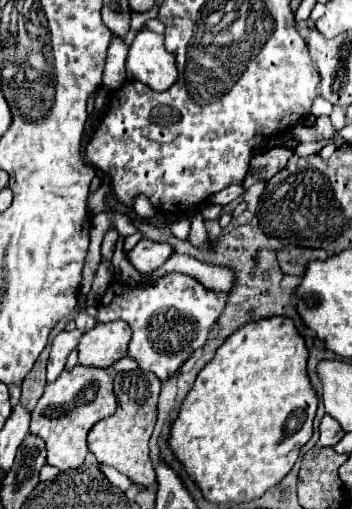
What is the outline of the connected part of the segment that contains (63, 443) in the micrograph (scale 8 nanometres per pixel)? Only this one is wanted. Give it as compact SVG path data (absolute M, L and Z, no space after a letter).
M77 365L73 371L63 371L57 381L47 383L43 397L35 405L35 411L31 413L31 433L41 437L47 445L47 463L51 467L57 467L59 471L67 471L73 467L79 467L87 455L87 443L85 437L89 429L101 421L103 417L109 417L117 407L115 395L113 395L113 379L105 369L87 369L83 365Z

